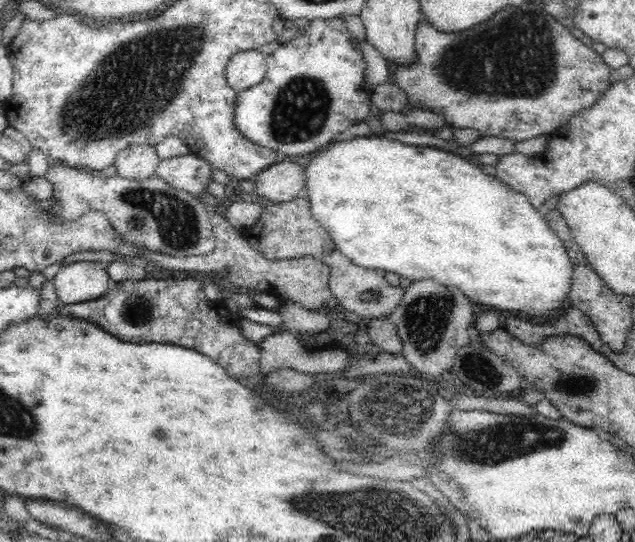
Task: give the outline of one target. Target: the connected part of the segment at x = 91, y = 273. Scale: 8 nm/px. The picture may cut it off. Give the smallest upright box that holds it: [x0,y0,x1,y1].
[53,261,114,306]

